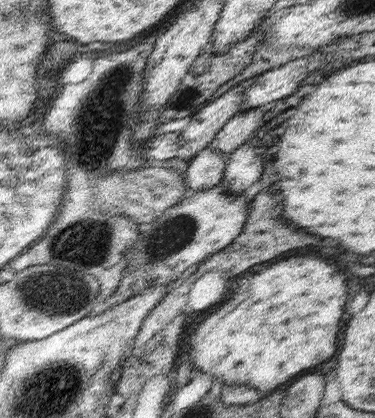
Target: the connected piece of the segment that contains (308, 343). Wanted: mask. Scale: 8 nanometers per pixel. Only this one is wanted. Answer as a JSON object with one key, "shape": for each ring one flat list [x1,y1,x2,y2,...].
{"shape":[[291,256,243,280,241,286,245,286,241,288,245,290,243,300,233,294,223,310,219,306,193,330,187,352,193,369,221,378,225,384,245,384,249,378,249,384,265,394,335,354,339,322,347,304,347,280,335,264,299,256,297,276,295,256]]}

